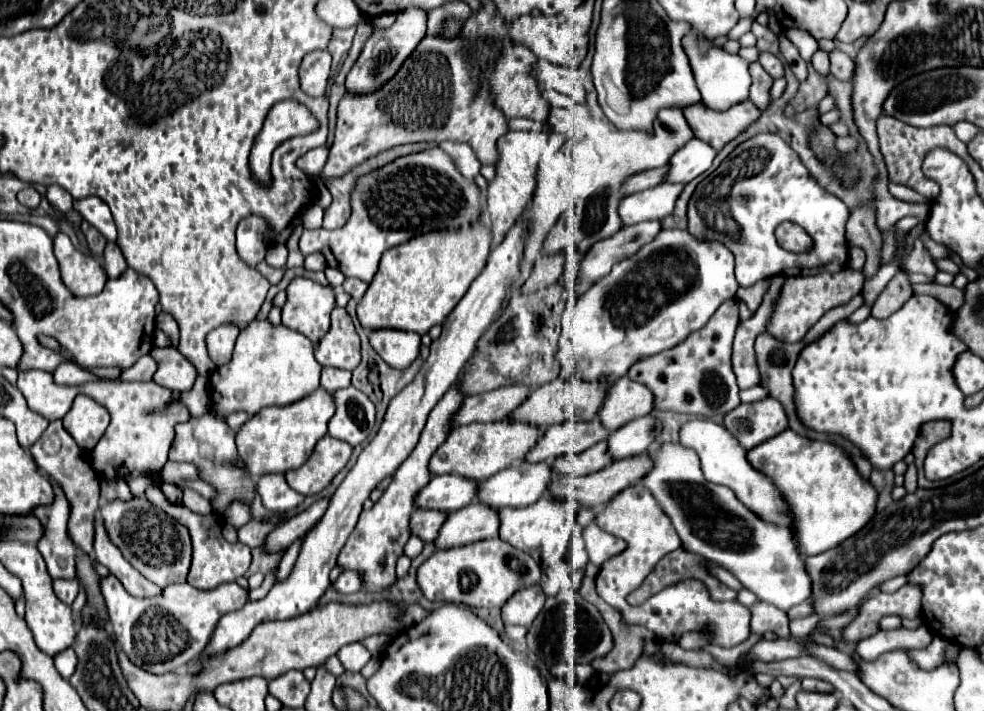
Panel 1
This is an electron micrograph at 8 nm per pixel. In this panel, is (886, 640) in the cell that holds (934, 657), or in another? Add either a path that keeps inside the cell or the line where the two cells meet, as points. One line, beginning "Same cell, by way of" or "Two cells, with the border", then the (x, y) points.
Two cells, with the border (908, 649), (928, 647), (930, 645), (930, 641), (933, 640), (936, 633)

